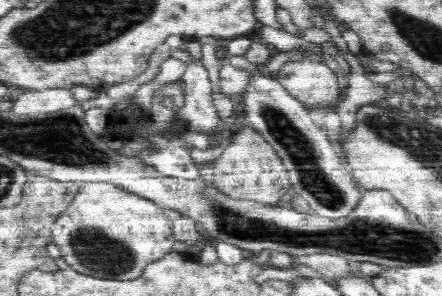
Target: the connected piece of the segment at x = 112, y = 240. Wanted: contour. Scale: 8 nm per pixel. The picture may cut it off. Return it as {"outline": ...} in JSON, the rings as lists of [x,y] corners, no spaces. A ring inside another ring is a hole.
{"outline":[[[87,182],[75,196],[73,204],[67,207],[54,222],[52,239],[59,247],[60,257],[77,272],[103,279],[133,280],[147,264],[162,259],[173,251],[175,237],[171,223],[162,209],[148,198],[131,194],[111,182]]]}

